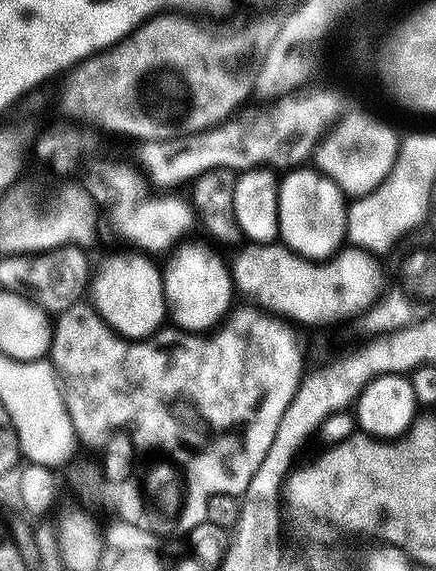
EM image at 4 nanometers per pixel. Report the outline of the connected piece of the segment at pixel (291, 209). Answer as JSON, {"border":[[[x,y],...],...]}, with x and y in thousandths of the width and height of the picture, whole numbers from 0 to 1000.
{"border":[[[677,294],[647,306],[640,322],[640,417],[647,429],[693,452],[748,455],[789,429],[798,349],[729,296]]]}

